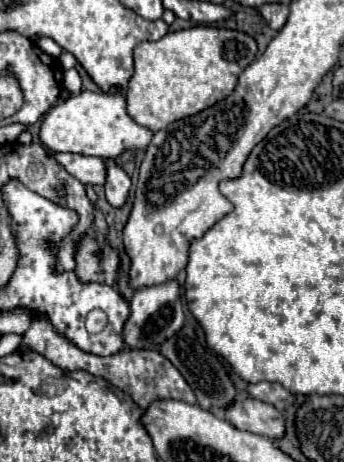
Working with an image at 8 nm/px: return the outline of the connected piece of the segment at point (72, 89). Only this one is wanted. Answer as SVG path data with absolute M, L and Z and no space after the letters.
M69 69L65 71L65 77L63 77L63 89L69 91L71 95L77 95L79 89L81 89L81 77L75 69Z

